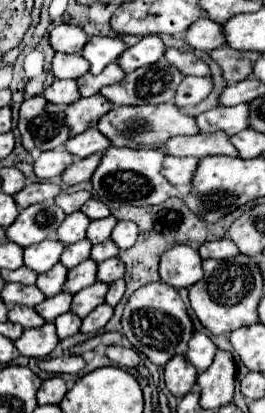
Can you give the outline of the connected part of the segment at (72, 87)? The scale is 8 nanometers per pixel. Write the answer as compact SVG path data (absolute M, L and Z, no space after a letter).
M55 80L45 92L43 96L57 106L69 106L75 100L81 98L79 88L77 88L77 80Z

